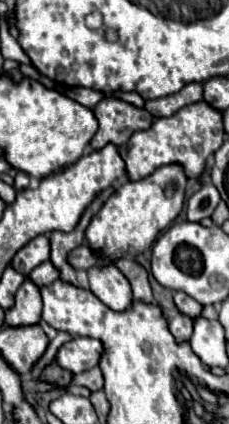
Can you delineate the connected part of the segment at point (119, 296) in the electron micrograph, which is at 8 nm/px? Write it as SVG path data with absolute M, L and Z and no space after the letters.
M95 265L87 271L89 289L113 311L123 311L131 305L133 295L129 281L115 265Z

